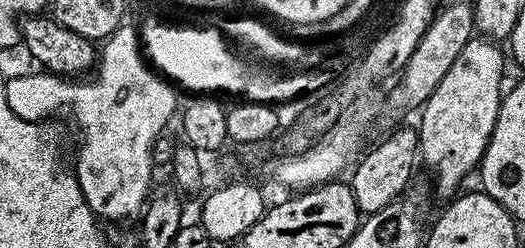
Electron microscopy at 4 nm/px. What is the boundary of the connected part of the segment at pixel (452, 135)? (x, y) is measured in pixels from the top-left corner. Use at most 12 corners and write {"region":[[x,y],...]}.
{"region":[[462,50],[420,109],[419,156],[444,198],[480,165],[501,50]]}

